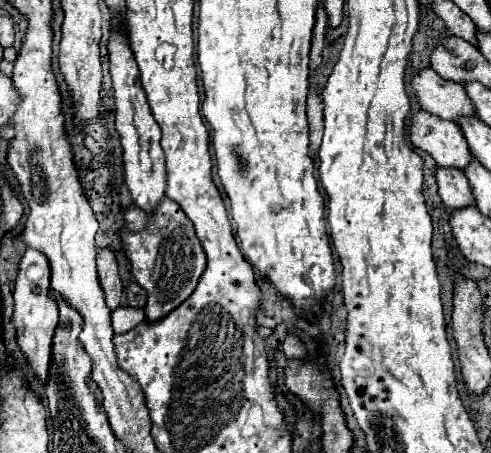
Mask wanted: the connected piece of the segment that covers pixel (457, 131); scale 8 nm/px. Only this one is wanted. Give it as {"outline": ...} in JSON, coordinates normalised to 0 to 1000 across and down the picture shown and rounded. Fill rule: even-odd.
{"outline":[[[853,245],[841,258],[837,311],[870,333],[894,369],[927,369],[947,377],[963,355],[943,289],[923,267],[902,267],[870,245]]]}

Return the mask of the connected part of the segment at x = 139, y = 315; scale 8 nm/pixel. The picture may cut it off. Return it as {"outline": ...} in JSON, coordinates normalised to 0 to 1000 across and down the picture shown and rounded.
{"outline":[[[238,678],[226,700],[230,700],[230,731],[255,735],[267,722],[283,717],[287,709],[295,709],[295,682],[287,682],[287,678]]]}

